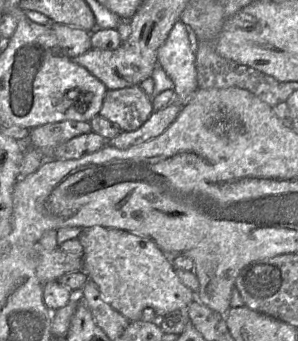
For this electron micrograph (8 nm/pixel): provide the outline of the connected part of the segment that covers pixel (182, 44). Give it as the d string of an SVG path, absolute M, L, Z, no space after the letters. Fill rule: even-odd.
M180 19L158 49L158 65L174 82L172 104L184 105L199 88L196 69L198 39Z

